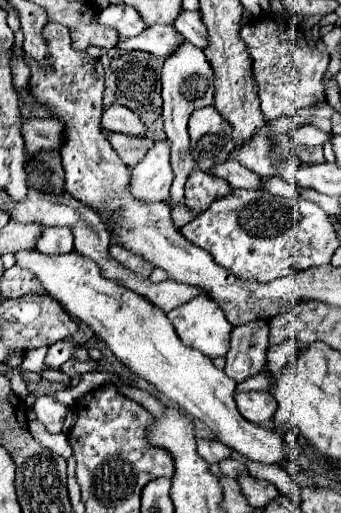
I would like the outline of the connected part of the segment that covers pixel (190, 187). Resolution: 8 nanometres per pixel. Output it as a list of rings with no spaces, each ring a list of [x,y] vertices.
[[[193,170],[185,182],[185,206],[193,212],[193,216],[199,216],[209,208],[209,204],[229,196],[231,192],[233,190],[223,178]]]

